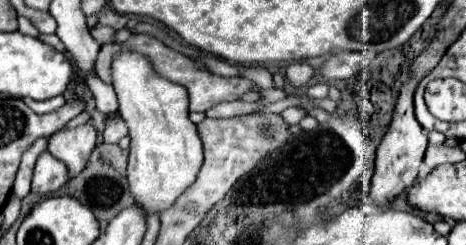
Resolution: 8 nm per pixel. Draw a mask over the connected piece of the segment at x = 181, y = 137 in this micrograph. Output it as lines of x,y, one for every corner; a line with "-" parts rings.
121,50
113,56
113,88
119,98
119,114
129,126
131,152
127,178
135,202
149,214
169,208
189,188
203,164
201,138
189,120
189,94
179,84
163,80
141,52

